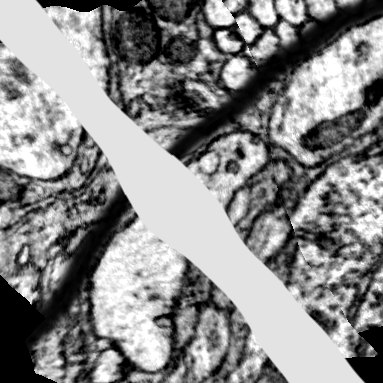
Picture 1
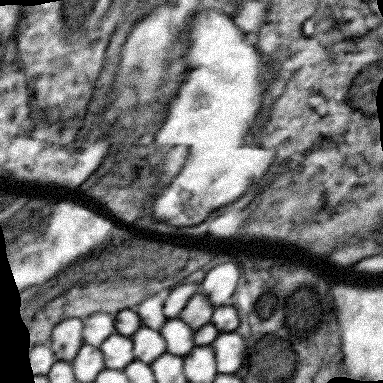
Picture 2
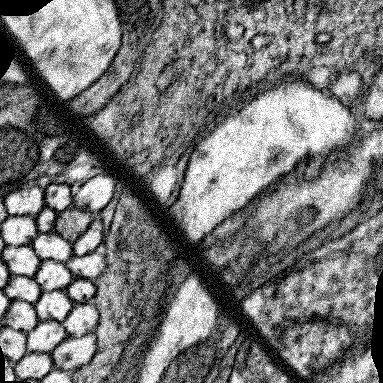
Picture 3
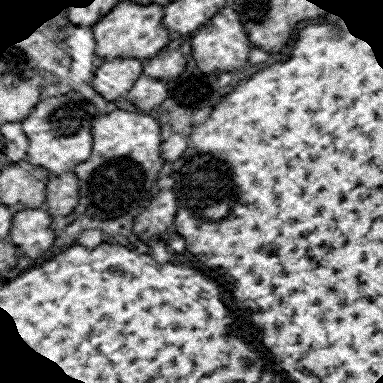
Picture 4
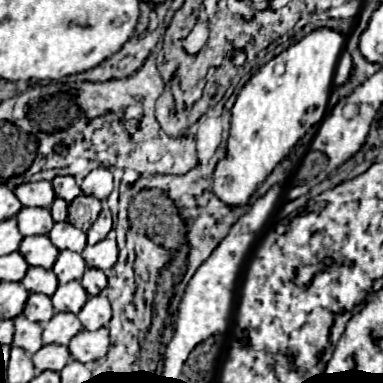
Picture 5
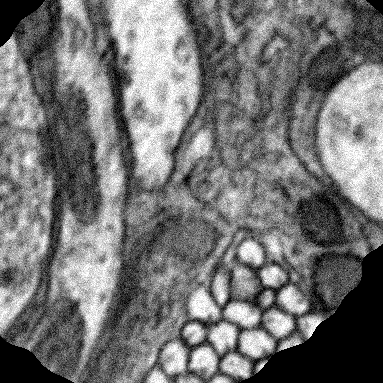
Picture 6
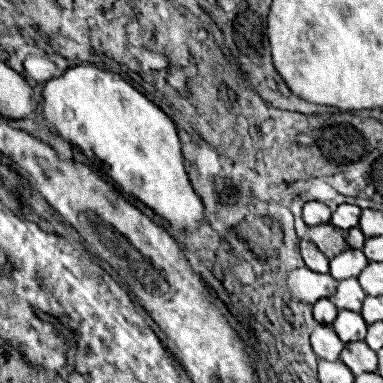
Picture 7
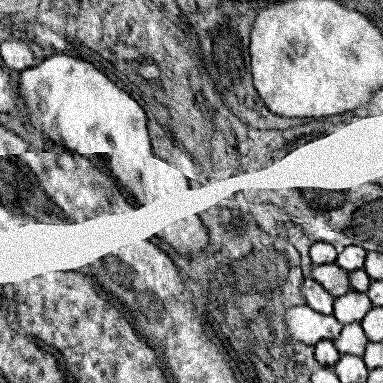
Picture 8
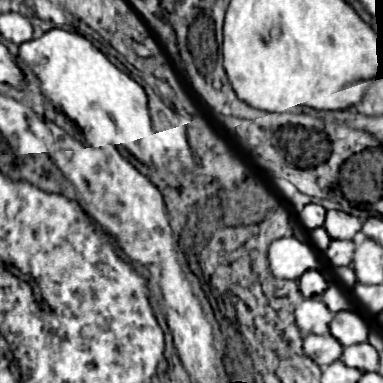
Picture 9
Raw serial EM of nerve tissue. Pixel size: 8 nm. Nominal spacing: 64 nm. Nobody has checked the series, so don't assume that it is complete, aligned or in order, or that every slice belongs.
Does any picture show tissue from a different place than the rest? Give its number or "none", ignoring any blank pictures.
4

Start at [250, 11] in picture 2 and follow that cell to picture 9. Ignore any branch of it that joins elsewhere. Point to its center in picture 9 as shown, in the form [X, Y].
[17, 29]

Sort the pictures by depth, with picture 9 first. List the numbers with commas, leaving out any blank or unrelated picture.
9, 8, 7, 6, 5, 3, 2, 1

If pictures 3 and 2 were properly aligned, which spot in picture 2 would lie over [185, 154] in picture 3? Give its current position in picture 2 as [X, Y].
[252, 197]

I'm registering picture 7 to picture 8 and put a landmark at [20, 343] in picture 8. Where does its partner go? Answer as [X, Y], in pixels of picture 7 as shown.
[16, 311]

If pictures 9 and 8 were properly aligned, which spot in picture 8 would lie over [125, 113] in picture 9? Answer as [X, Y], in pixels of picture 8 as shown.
[124, 133]

